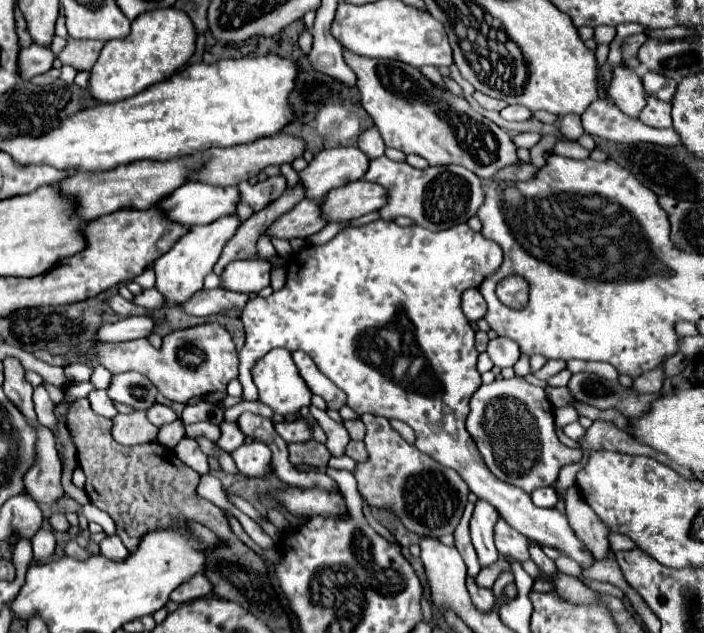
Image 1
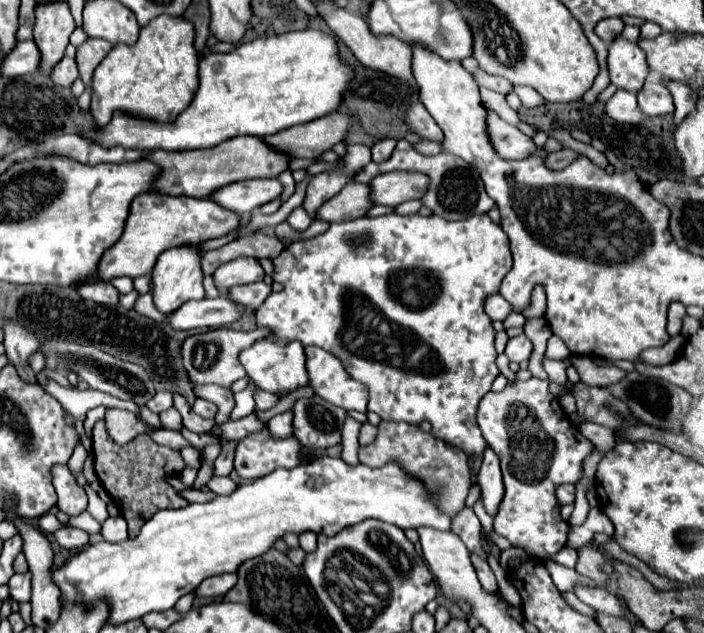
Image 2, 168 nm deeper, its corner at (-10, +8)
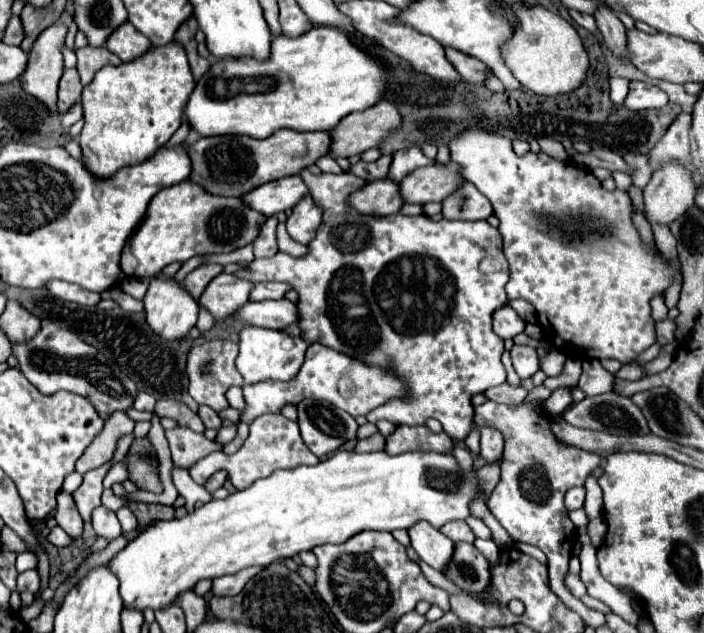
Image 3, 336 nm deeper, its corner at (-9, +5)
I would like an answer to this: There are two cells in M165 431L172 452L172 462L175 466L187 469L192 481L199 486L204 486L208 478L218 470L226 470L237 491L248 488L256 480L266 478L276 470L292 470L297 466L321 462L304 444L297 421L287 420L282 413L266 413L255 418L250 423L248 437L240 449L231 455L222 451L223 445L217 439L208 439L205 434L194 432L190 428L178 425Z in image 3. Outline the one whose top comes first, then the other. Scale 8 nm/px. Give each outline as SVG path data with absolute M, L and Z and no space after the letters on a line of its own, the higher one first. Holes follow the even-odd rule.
M266 413L250 423L249 435L235 454L228 455L222 450L216 450L205 458L197 459L187 472L190 473L192 481L204 486L212 474L218 470L226 470L237 491L248 488L256 480L266 478L276 470L292 470L297 466L315 465L318 462L321 462L321 459L311 454L304 444L297 421L287 420L282 413Z
M178 425L165 431L172 452L172 462L183 469L189 469L197 459L205 458L207 454L216 450L221 451L223 447L217 439L208 439L205 434L194 432L184 426Z

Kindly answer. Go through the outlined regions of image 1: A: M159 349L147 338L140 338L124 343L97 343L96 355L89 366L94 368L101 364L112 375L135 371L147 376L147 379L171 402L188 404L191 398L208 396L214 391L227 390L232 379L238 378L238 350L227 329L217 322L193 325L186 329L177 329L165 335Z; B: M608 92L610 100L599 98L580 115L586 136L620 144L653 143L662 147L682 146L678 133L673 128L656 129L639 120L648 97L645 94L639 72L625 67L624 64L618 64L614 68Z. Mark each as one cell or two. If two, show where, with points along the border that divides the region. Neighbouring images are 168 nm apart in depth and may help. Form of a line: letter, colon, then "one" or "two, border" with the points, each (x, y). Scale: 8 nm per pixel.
A: one
B: two, border (609, 100), (624, 114), (638, 119)

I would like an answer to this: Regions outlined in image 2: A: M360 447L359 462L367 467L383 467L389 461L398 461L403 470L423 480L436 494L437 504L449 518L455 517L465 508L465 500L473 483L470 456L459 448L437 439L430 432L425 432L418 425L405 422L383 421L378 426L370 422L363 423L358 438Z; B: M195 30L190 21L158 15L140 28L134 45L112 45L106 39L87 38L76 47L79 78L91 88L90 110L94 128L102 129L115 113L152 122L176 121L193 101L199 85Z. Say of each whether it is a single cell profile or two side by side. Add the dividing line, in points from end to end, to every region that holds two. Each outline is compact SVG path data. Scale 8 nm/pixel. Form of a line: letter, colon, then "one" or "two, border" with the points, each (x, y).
A: two, border (378, 426), (375, 438), (368, 444), (360, 446)
B: two, border (114, 45), (96, 65), (92, 73), (90, 85)

